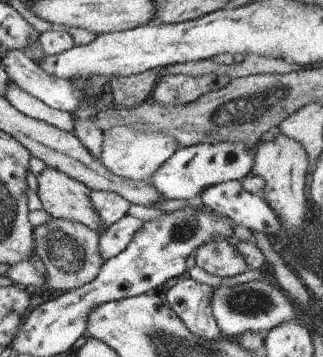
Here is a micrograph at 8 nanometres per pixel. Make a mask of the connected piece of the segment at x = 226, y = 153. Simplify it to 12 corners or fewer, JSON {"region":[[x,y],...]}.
{"region":[[200,143],[148,181],[166,199],[197,202],[204,189],[242,181],[256,151]]}

